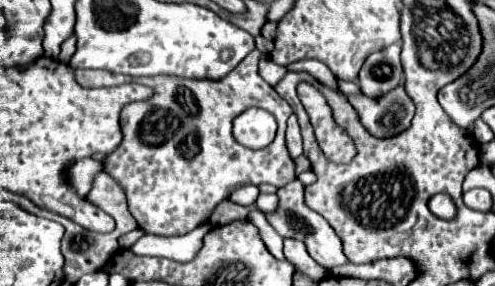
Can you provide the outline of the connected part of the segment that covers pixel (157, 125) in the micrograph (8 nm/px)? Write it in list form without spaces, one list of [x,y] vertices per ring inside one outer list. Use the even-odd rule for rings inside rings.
[[[261,50],[249,52],[225,80],[189,80],[167,74],[131,78],[107,70],[75,70],[77,80],[85,82],[83,86],[137,82],[153,88],[151,98],[123,108],[123,142],[103,160],[103,170],[123,188],[129,212],[141,230],[157,236],[187,234],[209,218],[211,210],[239,186],[267,182],[281,188],[295,178],[295,166],[285,148],[285,122],[293,110],[257,74],[261,56]],[[251,106],[269,110],[279,124],[275,140],[263,150],[245,148],[231,134],[233,118]]]

